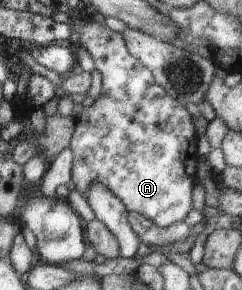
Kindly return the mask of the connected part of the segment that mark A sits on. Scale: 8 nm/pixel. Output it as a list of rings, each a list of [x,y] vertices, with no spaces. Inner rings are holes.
[[[85,16],[83,21],[71,20],[68,24],[74,29],[74,37],[69,37],[68,41],[78,47],[84,47],[90,53],[95,69],[102,75],[102,89],[101,94],[94,100],[90,106],[83,107],[82,112],[78,114],[75,119],[74,133],[72,134],[69,146],[73,153],[73,168],[71,171],[71,187],[78,189],[82,195],[92,184],[101,183],[108,186],[121,200],[124,202],[129,212],[136,212],[144,214],[150,221],[153,221],[158,227],[165,228],[176,222],[182,222],[182,219],[190,213],[192,209],[192,189],[194,189],[194,175],[190,175],[186,171],[186,167],[196,167],[196,127],[194,121],[188,113],[188,109],[184,103],[178,103],[172,99],[172,95],[165,90],[155,79],[152,72],[145,66],[138,58],[129,52],[128,43],[125,41],[123,35],[115,32],[105,25],[98,22],[92,22]]]

